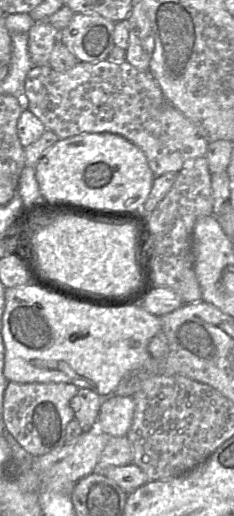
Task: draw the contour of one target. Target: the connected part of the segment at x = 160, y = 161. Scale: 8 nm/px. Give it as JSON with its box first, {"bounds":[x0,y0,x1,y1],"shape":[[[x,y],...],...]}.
{"bounds":[25,61,209,176],"shape":[[[78,61],[73,68],[65,72],[55,71],[49,65],[35,66],[27,74],[25,95],[28,110],[43,123],[46,130],[54,132],[59,139],[81,133],[119,134],[144,152],[155,176],[167,172],[179,172],[188,160],[205,157],[208,149],[209,143],[196,126],[165,98],[150,70],[140,71],[127,62]]]}

